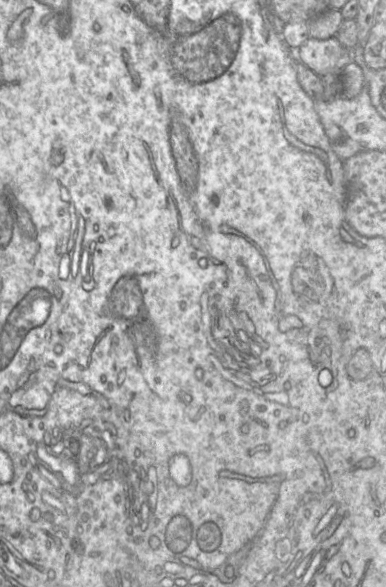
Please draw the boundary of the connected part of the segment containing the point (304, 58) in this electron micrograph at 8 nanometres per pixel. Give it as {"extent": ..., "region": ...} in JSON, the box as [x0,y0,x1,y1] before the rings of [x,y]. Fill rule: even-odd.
{"extent":[294,36,353,77],"region":[[[335,36],[326,40],[308,38],[294,52],[294,58],[319,77],[326,74],[340,75],[343,68],[353,62],[352,51],[342,46]]]}

